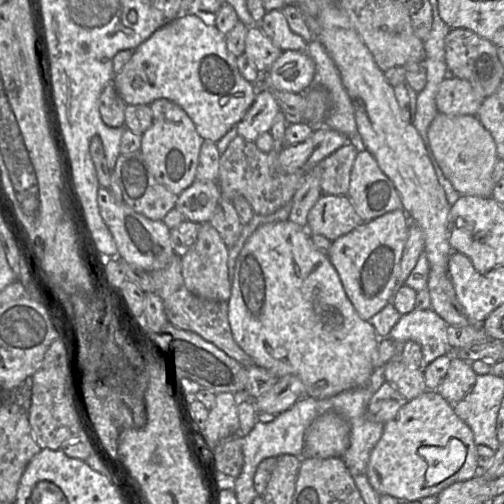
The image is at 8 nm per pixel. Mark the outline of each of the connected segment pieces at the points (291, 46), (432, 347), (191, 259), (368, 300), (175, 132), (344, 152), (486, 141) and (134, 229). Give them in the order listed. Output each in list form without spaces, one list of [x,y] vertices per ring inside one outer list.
[[[282,9],[266,12],[259,27],[281,51],[307,51],[307,42],[290,29]]]
[[[413,309],[401,315],[387,337],[397,344],[409,340],[418,343],[422,351],[420,369],[424,370],[436,358],[449,354],[447,327],[434,310]]]
[[[210,222],[201,223],[195,243],[182,257],[182,277],[186,288],[202,298],[228,301],[231,283],[228,275],[228,247]]]
[[[397,209],[364,222],[332,241],[327,256],[338,272],[349,300],[364,320],[369,321],[390,303],[398,288],[397,278],[409,221],[404,209]]]
[[[174,102],[163,120],[155,120],[142,135],[141,152],[155,179],[168,190],[180,195],[196,180],[200,148],[204,139],[198,134],[188,114]]]
[[[350,142],[321,160],[316,166],[321,168],[320,188],[322,194],[347,195],[350,182],[350,173],[358,150]]]
[[[438,112],[429,125],[428,139],[444,176],[461,196],[491,197],[497,149],[493,137],[476,116],[450,116]]]
[[[99,187],[98,206],[100,214],[109,228],[118,249],[119,256],[130,264],[150,272],[164,268],[174,255],[170,229],[163,221],[154,221],[135,212],[125,202],[117,202],[107,188]]]

